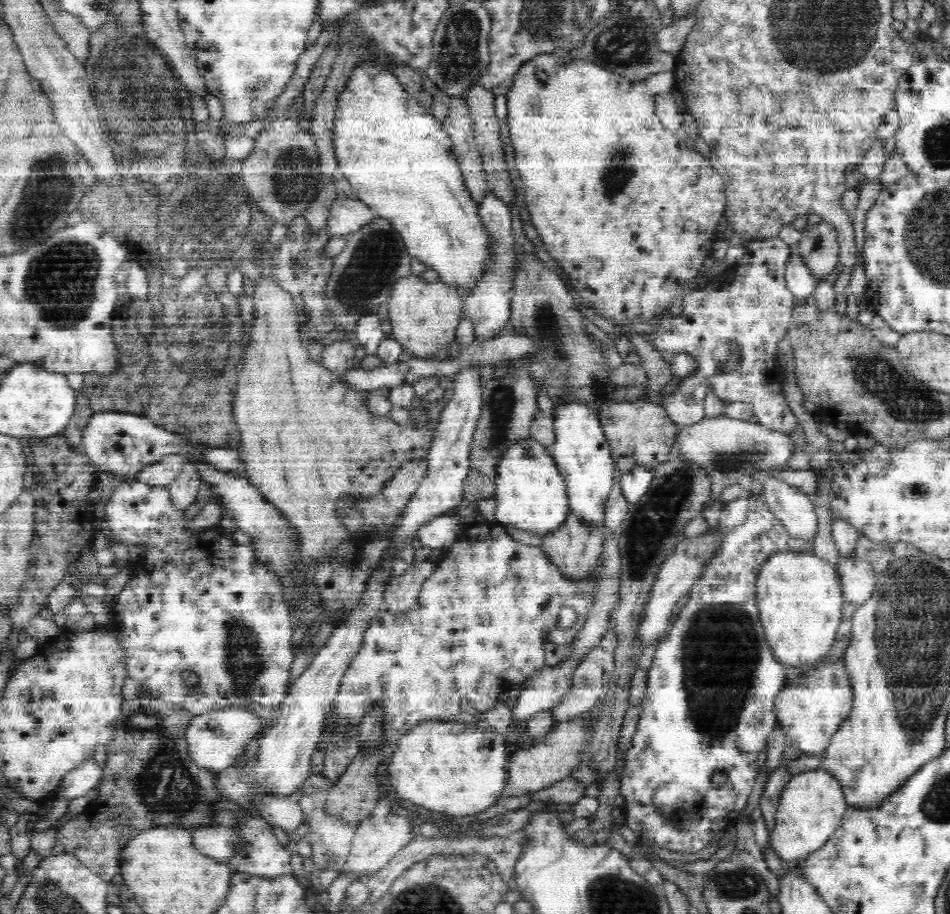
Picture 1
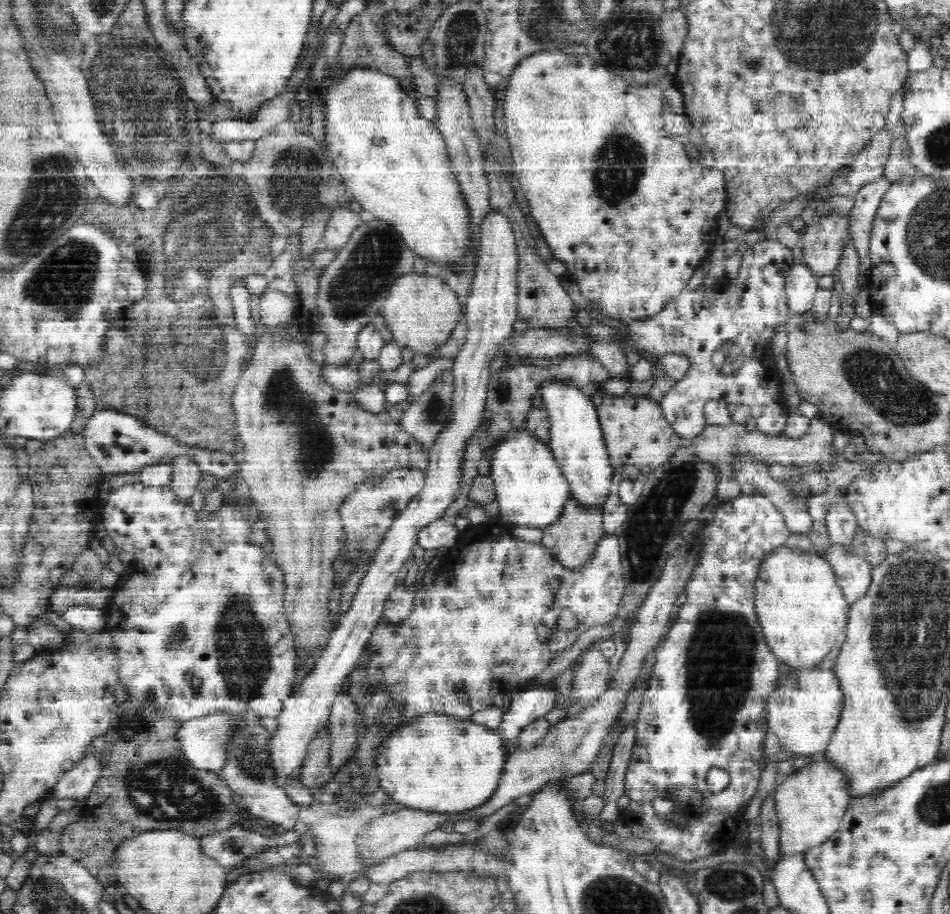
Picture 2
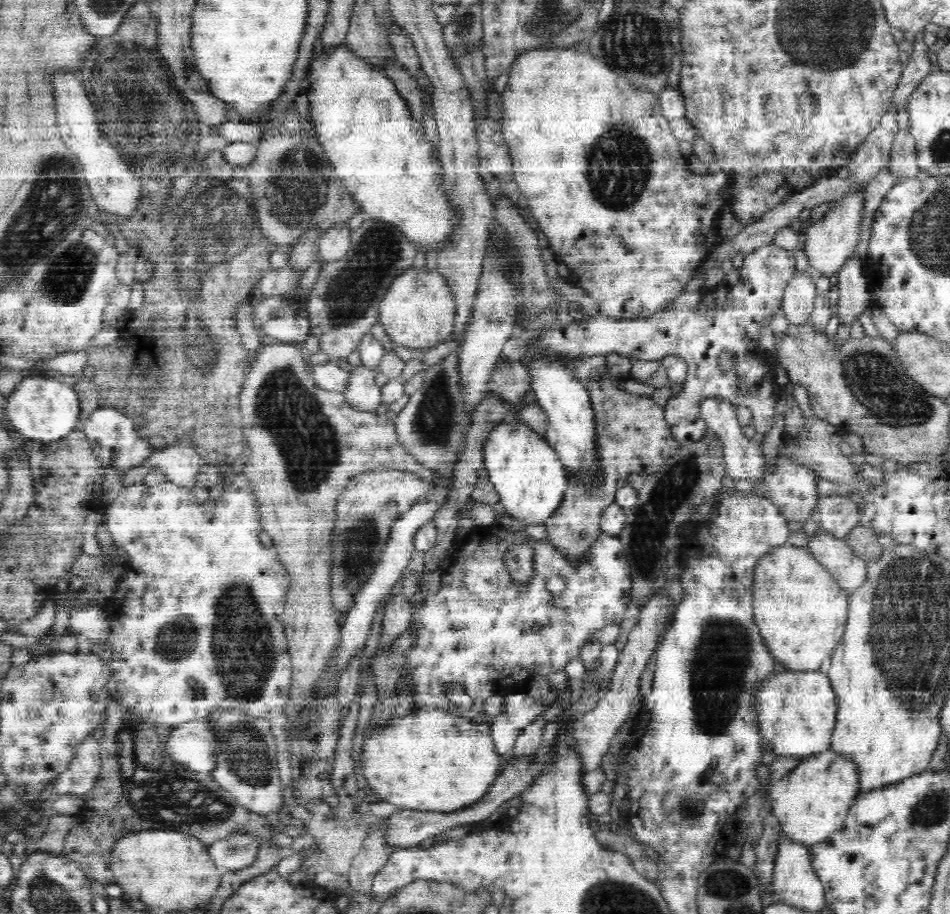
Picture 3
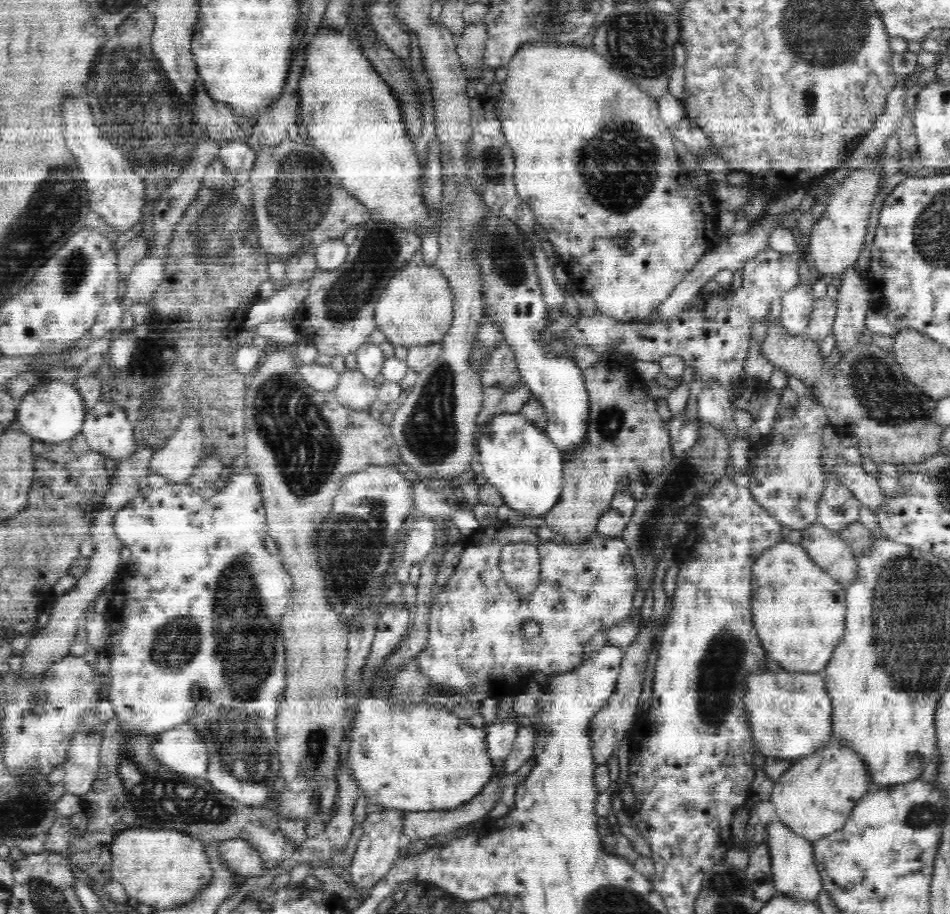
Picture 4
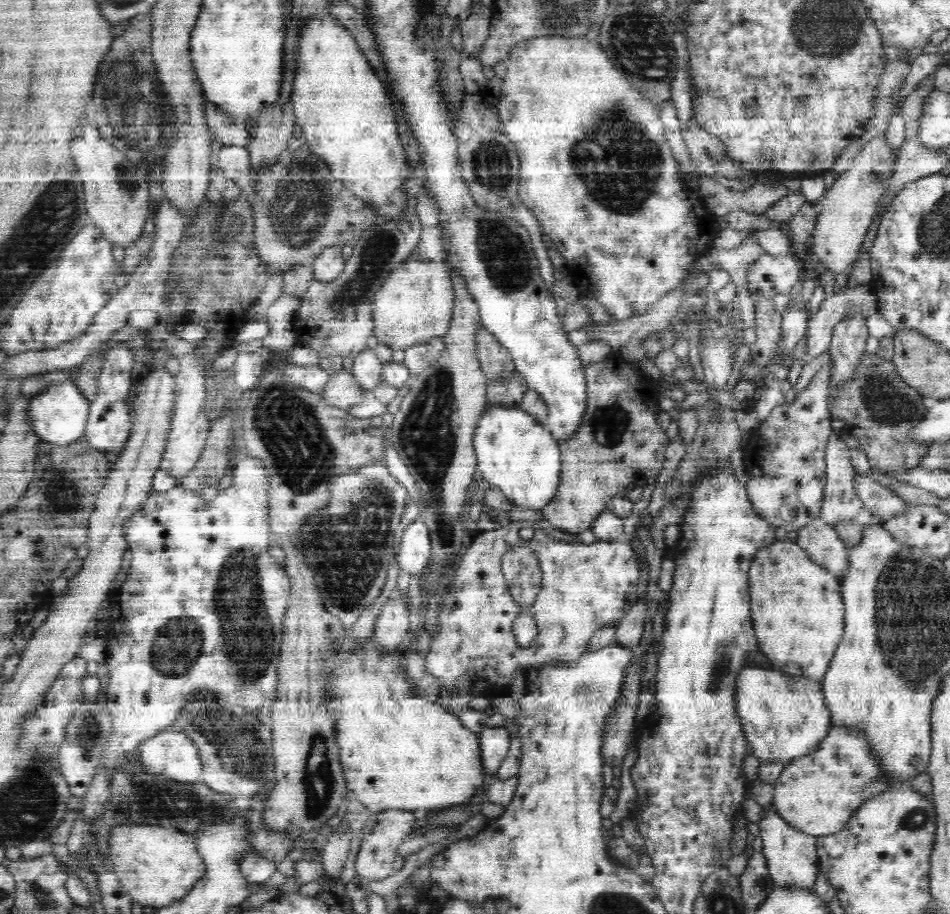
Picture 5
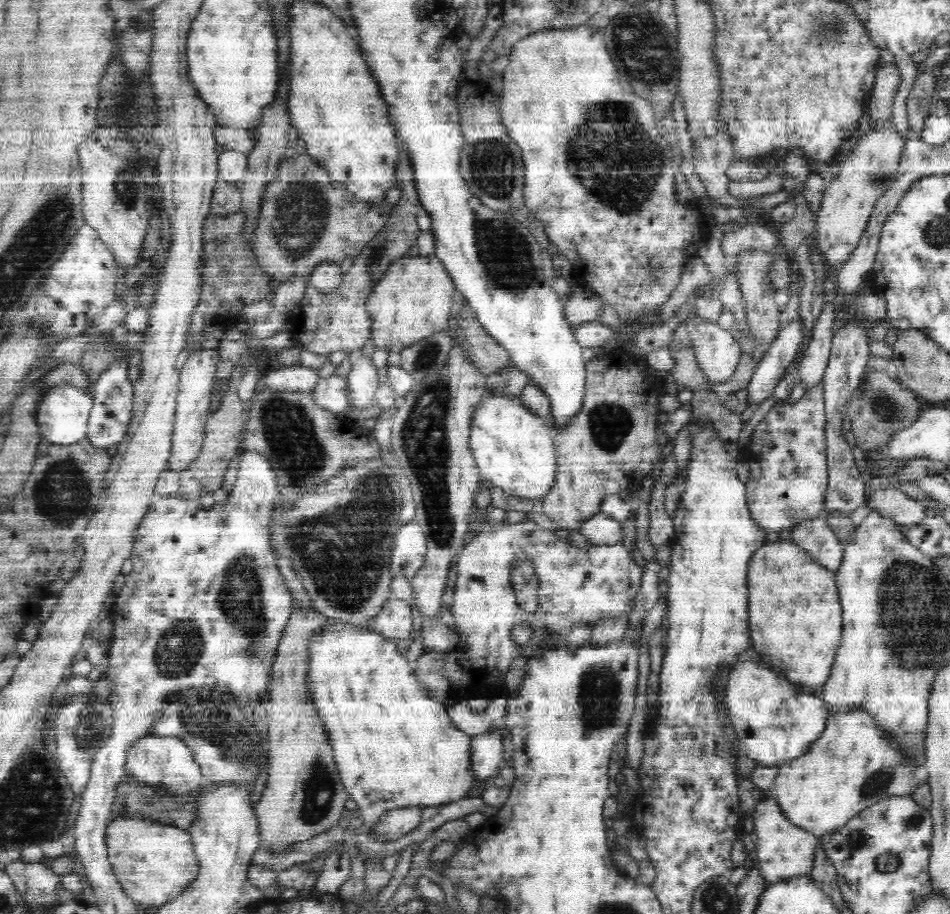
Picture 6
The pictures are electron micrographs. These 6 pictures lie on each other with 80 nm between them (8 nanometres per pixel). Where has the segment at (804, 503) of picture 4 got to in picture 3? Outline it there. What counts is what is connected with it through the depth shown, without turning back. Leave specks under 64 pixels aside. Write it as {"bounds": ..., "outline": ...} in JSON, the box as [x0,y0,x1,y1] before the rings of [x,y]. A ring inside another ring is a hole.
{"bounds":[762,458,819,520],"outline":[[[776,458],[776,467],[774,469],[768,467],[765,484],[767,484],[767,491],[764,491],[762,495],[776,504],[787,519],[807,520],[810,518],[812,508],[819,498],[816,494],[816,475],[811,468],[802,467],[792,460],[784,461],[784,459]]]}

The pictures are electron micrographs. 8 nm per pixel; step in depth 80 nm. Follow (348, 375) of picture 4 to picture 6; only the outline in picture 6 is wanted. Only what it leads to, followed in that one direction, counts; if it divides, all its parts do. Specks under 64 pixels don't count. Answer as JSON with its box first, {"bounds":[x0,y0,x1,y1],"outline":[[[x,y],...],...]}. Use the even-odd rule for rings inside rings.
{"bounds":[313,375,351,412],"outline":[[[330,375],[313,390],[316,402],[328,410],[345,412],[351,404],[350,381],[348,376]]]}

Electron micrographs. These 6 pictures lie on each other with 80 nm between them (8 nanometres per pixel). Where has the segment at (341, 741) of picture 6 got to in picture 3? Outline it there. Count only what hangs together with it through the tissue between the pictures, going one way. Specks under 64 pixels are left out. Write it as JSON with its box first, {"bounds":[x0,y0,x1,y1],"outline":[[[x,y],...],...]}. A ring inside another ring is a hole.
{"bounds":[361,710,505,812],"outline":[[[420,710],[406,718],[394,720],[392,727],[367,729],[363,740],[361,768],[369,786],[380,799],[399,809],[454,812],[482,801],[504,767],[505,757],[495,747],[491,727],[472,723],[470,719],[442,710]]]}

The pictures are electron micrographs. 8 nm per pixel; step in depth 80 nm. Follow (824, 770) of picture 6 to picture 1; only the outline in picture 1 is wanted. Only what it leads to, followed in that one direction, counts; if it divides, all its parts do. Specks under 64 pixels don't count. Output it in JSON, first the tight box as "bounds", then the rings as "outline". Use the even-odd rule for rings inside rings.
{"bounds":[770,769,848,864],"outline":[[[824,769],[794,775],[782,791],[770,832],[771,852],[780,859],[794,864],[821,849],[841,825],[848,810],[840,783]]]}

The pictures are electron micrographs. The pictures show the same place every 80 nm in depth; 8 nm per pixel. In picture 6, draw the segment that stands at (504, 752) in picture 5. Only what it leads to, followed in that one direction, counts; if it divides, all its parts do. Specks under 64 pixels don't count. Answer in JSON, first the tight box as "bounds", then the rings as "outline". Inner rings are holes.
{"bounds":[473,729,504,779],"outline":[[[499,729],[486,730],[473,738],[473,771],[478,779],[492,778],[504,760],[504,742]]]}

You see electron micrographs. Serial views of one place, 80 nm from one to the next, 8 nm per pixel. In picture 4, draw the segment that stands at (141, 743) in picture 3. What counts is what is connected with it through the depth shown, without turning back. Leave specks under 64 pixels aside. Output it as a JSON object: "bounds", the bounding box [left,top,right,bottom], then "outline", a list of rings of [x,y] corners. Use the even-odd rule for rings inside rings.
{"bounds":[63,716,297,885],"outline":[[[115,716],[102,728],[100,773],[92,790],[83,796],[87,804],[84,813],[88,824],[84,834],[70,838],[63,853],[93,880],[102,885],[113,880],[110,871],[112,843],[120,833],[134,828],[172,828],[198,836],[207,847],[228,838],[245,838],[260,850],[260,876],[290,859],[296,852],[297,847],[286,841],[283,832],[278,829],[276,812],[269,808],[244,806],[229,794],[214,788],[206,776],[183,776],[160,762],[153,753],[153,746],[162,732],[131,734],[122,727],[124,721]]]}

